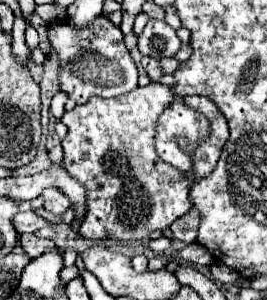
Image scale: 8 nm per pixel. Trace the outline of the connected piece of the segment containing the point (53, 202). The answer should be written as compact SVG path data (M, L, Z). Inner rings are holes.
M45 189L41 197L43 197L43 207L51 213L65 213L71 207L69 199L57 189Z

